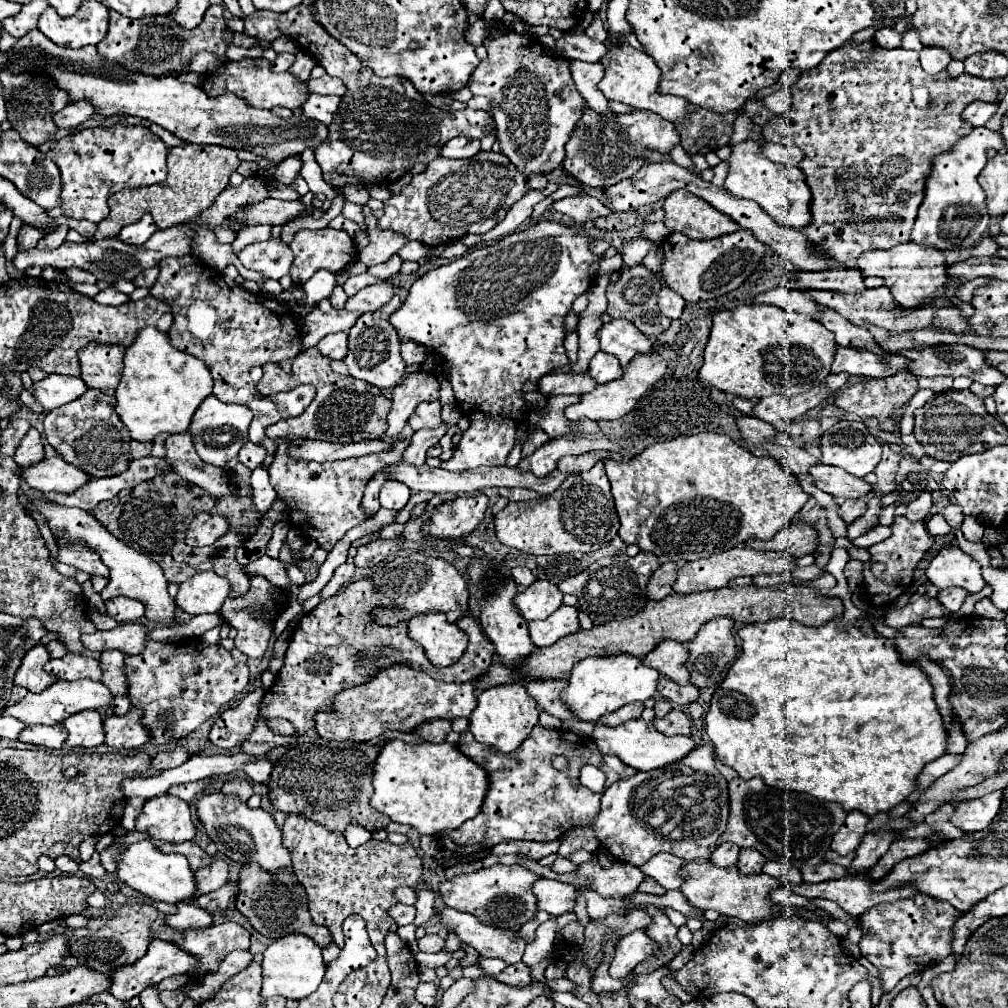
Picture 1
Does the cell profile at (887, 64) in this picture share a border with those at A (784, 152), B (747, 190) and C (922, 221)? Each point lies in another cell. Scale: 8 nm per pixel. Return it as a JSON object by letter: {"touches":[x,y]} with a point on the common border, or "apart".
{"A":{"touches":[795,146]},"B":{"touches":[809,190]},"C":{"touches":[933,158]}}

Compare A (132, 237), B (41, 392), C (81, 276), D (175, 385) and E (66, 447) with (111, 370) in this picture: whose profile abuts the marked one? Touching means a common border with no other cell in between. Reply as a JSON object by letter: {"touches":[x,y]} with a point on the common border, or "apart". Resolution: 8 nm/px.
{"A":"apart","B":{"touches":[83,381]},"C":"apart","D":{"touches":[121,371]},"E":{"touches":[101,390]}}

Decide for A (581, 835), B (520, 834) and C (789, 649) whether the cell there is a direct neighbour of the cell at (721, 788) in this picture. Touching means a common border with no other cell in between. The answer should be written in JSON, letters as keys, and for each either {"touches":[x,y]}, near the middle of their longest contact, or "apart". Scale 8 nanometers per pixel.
{"A":{"touches":[595,835]},"B":{"touches":[621,778]},"C":{"touches":[712,745]}}

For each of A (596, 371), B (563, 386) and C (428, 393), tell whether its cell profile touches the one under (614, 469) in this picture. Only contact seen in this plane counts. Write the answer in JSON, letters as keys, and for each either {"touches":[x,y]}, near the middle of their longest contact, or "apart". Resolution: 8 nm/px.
{"A":"apart","B":"apart","C":"apart"}

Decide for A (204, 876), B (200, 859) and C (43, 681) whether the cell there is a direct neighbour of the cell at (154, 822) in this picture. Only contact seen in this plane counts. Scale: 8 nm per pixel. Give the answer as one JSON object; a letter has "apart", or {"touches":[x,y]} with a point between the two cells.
{"A":"apart","B":{"touches":[175,842]},"C":"apart"}

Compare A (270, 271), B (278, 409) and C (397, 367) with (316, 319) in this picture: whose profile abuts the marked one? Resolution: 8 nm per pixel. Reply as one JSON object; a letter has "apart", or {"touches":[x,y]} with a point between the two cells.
{"A":"apart","B":{"touches":[300,339]},"C":{"touches":[354,322]}}

